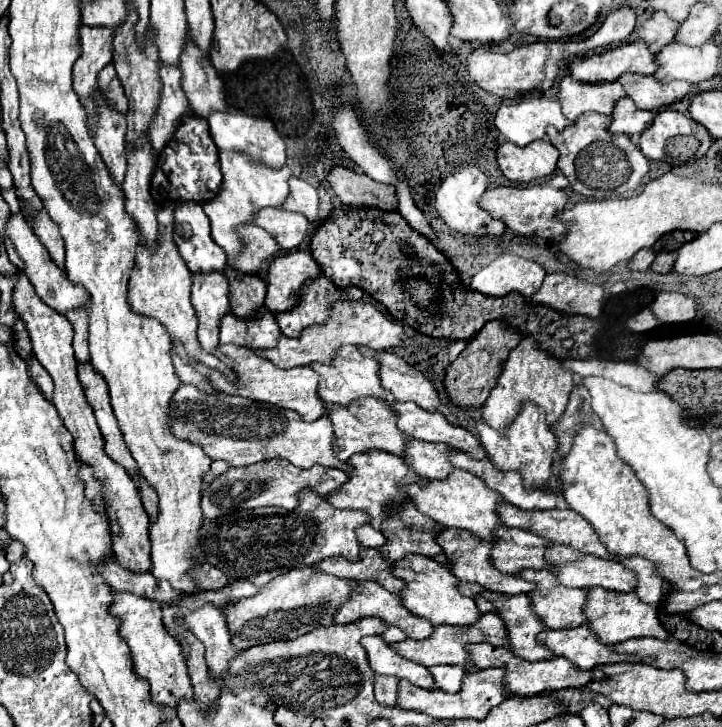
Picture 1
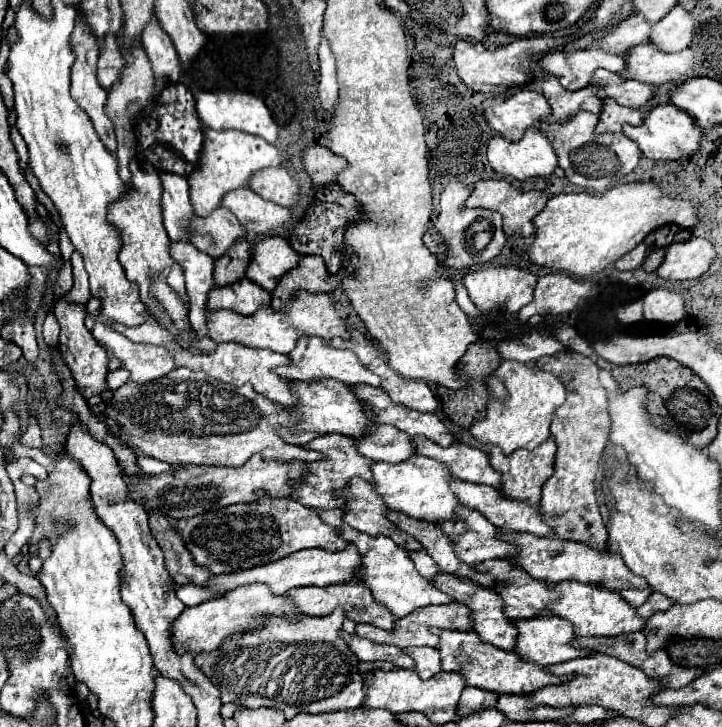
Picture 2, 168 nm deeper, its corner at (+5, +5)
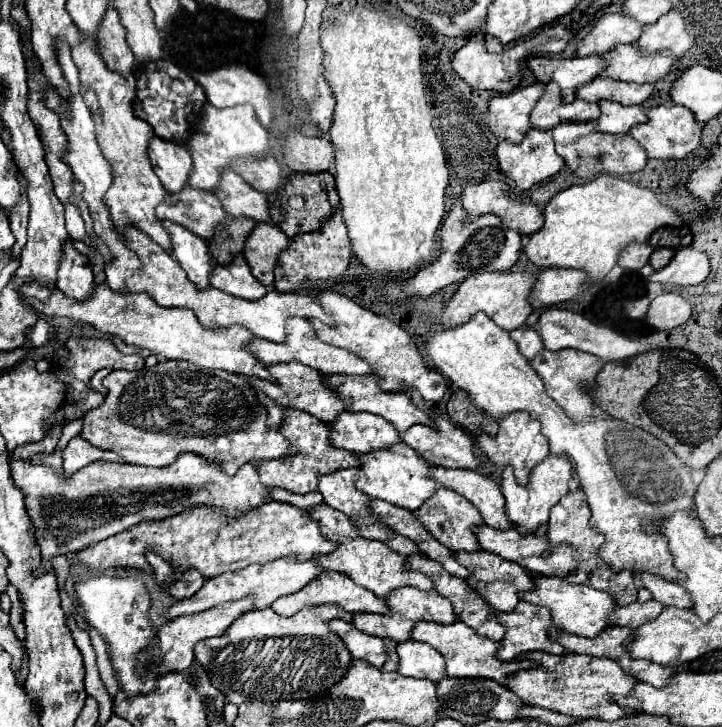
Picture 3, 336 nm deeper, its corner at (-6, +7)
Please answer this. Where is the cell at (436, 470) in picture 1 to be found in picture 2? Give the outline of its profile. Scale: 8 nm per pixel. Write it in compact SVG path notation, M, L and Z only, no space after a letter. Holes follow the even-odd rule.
M378 424L368 438L358 438L356 448L374 462L402 462L416 452L408 434L388 424Z

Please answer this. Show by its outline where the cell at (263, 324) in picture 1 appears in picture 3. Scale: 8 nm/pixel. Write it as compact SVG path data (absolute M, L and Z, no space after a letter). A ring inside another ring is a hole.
M239 256L239 260L227 268L219 268L217 264L215 272L211 274L211 286L245 300L259 300L269 292L269 288L251 274L251 268L243 256Z

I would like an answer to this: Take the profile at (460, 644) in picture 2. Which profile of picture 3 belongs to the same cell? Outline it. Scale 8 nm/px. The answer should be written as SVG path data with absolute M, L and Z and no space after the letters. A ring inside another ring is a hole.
M421 622L421 624L415 624L413 628L413 640L417 642L425 642L429 646L433 646L435 650L439 650L445 658L445 670L447 670L447 676L451 678L491 678L499 684L507 684L509 678L513 674L517 674L519 670L529 670L529 668L539 668L537 662L529 662L529 660L515 660L515 662L505 662L505 660L499 660L497 658L497 642L485 638L485 636L479 636L473 628L469 628L467 624L463 622L455 622L455 624L449 624L449 626L443 626L443 624L435 624L435 622Z

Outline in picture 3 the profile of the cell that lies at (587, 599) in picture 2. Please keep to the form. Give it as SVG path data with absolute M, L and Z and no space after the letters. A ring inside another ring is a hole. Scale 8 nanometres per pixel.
M535 574L535 592L527 592L523 600L537 606L545 606L551 612L551 618L555 620L557 628L585 638L595 638L603 630L611 628L613 624L609 622L609 616L617 606L607 592L601 592L583 584L571 584L557 576L539 576L539 574Z

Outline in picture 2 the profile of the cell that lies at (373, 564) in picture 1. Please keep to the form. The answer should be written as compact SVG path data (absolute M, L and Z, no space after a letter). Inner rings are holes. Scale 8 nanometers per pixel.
M348 544L340 552L330 550L300 550L296 554L290 554L288 558L280 558L278 562L268 562L264 566L254 566L252 570L240 570L232 574L220 574L212 576L204 586L212 586L212 590L220 590L220 594L226 594L238 586L246 584L266 584L274 594L286 594L290 588L296 586L328 586L336 582L354 582L356 570L360 570L360 554L356 546Z

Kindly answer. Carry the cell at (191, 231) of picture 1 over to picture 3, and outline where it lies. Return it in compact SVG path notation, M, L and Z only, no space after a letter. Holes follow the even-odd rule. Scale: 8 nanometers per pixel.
M159 138L151 140L151 164L171 194L181 192L187 186L193 160L183 144L167 144L167 140Z

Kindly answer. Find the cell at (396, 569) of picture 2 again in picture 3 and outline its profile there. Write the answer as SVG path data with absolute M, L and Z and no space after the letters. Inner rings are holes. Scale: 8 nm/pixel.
M321 504L319 508L309 510L309 516L313 520L319 520L319 524L323 524L323 536L327 540L335 540L339 544L339 548L335 552L325 554L325 556L319 558L319 562L327 570L347 574L349 578L353 578L357 584L371 590L379 598L387 598L393 590L399 590L399 588L405 588L405 586L413 586L413 588L419 588L423 592L431 592L435 588L433 582L427 576L407 568L407 558L401 556L399 552L391 550L385 542L363 538L359 534L359 528L353 524L353 520L347 518L343 512L335 512L327 504Z

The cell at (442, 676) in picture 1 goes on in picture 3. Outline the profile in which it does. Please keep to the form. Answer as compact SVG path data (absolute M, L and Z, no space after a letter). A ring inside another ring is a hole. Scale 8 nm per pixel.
M403 642L397 646L399 654L399 674L411 678L427 678L427 680L441 680L445 674L445 660L443 656L423 642Z

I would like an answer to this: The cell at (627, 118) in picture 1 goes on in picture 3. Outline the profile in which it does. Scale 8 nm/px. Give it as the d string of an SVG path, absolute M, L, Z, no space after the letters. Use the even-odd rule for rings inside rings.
M601 100L601 116L597 118L599 132L607 134L627 134L631 126L647 122L647 112L643 106L621 106L611 100Z

